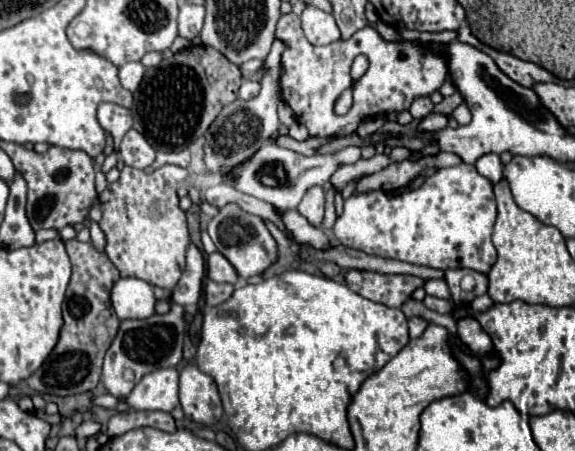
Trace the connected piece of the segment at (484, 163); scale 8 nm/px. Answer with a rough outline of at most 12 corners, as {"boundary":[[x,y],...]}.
{"boundary":[[497,153],[479,157],[475,167],[491,183],[503,177]]}

